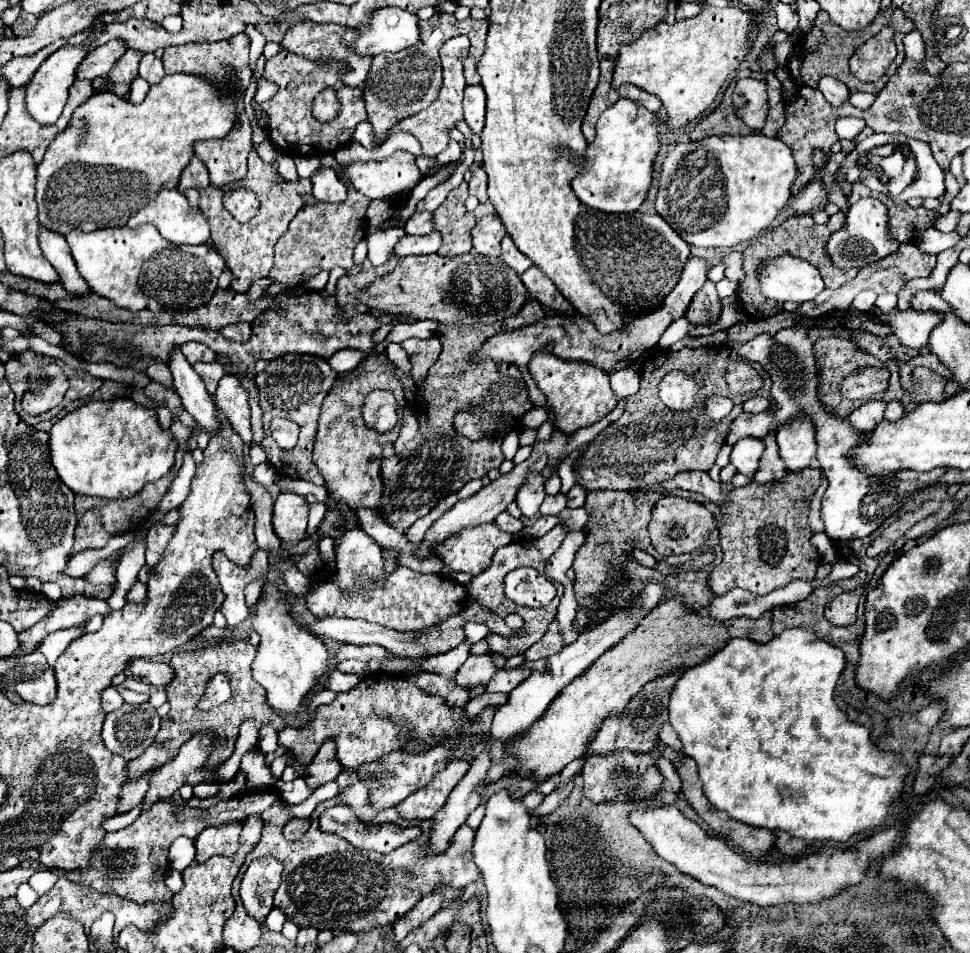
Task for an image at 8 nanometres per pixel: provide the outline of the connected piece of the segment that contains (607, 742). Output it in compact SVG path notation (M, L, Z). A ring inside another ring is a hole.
M671 673L671 675L665 675L665 677L659 677L651 683L647 683L625 707L623 715L621 717L611 717L603 723L599 735L595 737L595 741L589 745L585 757L591 757L591 755L607 755L611 751L623 751L623 749L629 749L629 751L639 751L639 753L645 753L645 751L653 751L655 743L657 743L657 733L659 733L659 727L667 721L667 701L669 701L669 693L675 685L675 681L679 679L679 673Z

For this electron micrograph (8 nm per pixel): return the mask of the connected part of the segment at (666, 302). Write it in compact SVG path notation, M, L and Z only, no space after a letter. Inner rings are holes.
M689 259L685 269L683 269L683 275L679 279L679 283L675 285L675 289L663 299L663 305L659 305L659 309L653 309L651 313L641 313L639 317L627 317L627 321L623 321L621 329L617 329L615 333L607 333L607 335L601 335L595 325L583 317L583 315L547 315L543 317L541 321L529 325L529 327L523 327L523 329L517 329L517 331L505 331L505 333L499 333L499 335L493 335L489 337L485 343L483 343L483 353L475 353L473 359L479 363L479 361L485 361L485 359L491 359L495 363L511 363L511 365L517 365L519 371L523 373L523 379L527 381L529 385L529 371L527 371L527 363L531 359L531 355L545 347L547 343L553 343L555 341L555 355L563 357L563 359L581 359L581 361L587 361L607 373L613 373L613 371L619 371L619 369L625 369L625 361L635 361L645 349L657 345L661 333L669 327L671 321L679 319L681 315L685 315L693 295L701 289L701 285L707 281L707 271L709 267L701 261L701 259Z

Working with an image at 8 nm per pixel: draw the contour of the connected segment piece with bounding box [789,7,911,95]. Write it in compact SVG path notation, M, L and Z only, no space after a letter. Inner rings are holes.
M887 7L885 11L879 13L879 17L873 21L873 25L869 25L865 31L853 31L853 33L841 31L837 25L831 23L831 19L827 17L827 13L819 11L817 17L815 17L815 21L813 21L811 31L801 33L799 39L797 39L799 57L793 57L793 59L789 61L789 73L791 73L791 77L795 79L795 83L797 83L799 87L803 87L803 85L805 85L805 87L817 87L817 83L819 83L821 77L831 75L831 77L835 77L835 79L847 83L847 87L851 89L851 93L855 93L855 91L867 91L867 93L877 95L877 93L887 85L887 81L879 79L877 83L863 83L863 81L859 81L857 77L851 75L849 67L847 67L847 61L849 61L849 57L853 55L853 51L855 51L859 45L863 45L867 39L871 39L873 35L877 35L877 33L881 31L883 21L889 21L889 25L895 29L894 41L899 53L897 53L897 57L895 57L895 63L893 63L893 65L889 67L889 71L887 71L887 75L895 75L895 71L899 69L899 65L901 65L903 59L905 59L905 51L902 41L907 33L911 33L911 25L907 25L907 21L903 21L903 13L899 13L899 9L895 9L895 7Z

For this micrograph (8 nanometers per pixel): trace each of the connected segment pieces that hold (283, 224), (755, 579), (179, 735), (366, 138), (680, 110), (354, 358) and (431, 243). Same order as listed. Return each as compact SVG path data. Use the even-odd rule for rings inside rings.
M257 151L249 153L249 171L247 177L243 179L243 187L251 189L257 197L259 197L259 213L247 221L247 223L239 223L235 221L235 217L231 217L231 213L227 213L227 209L223 207L223 189L215 189L215 187L207 187L201 193L201 211L209 221L211 227L211 241L217 247L219 255L227 261L227 267L233 273L233 281L231 281L231 289L237 293L247 293L251 283L257 279L267 277L267 273L271 271L273 265L273 247L279 241L279 237L287 231L291 219L297 215L297 211L303 207L303 193L311 193L311 181L309 179L299 179L297 183L285 181L277 169L273 165L267 165L259 159Z
M805 469L799 475L785 475L781 481L775 481L771 485L757 485L757 483L749 483L747 487L741 489L733 489L729 503L725 507L721 507L723 513L723 521L717 523L713 519L715 529L719 529L719 541L721 541L721 549L723 549L723 561L709 573L709 589L721 597L727 591L741 587L747 591L753 591L757 595L767 595L773 589L785 587L789 581L793 579L811 579L819 567L819 551L817 547L811 545L811 537L813 531L807 523L807 515L809 515L809 505L811 499L817 491L821 483L821 471L819 469ZM773 521L775 527L785 535L785 537L773 537Z
M237 639L223 641L217 647L207 647L207 649L201 649L201 651L195 649L195 651L177 651L177 653L173 653L171 667L175 669L175 677L173 677L171 685L167 685L167 701L171 705L171 711L169 711L167 717L161 719L161 731L157 733L151 747L141 757L127 763L129 777L137 779L137 777L141 777L141 773L147 773L149 769L155 769L157 765L159 767L165 765L167 761L171 761L177 755L179 747L193 733L199 733L199 731L211 731L211 733L219 735L219 747L215 749L215 753L211 753L209 763L207 763L209 767L211 765L217 767L217 765L221 765L223 761L227 761L231 757L239 727L241 727L241 723L245 719L253 719L259 725L273 723L277 727L277 731L281 731L285 727L283 717L269 709L265 690L261 685L255 683L253 677L249 675L249 665L253 663L253 659L255 659L255 647L251 643L247 643L247 641L237 641ZM219 671L225 673L229 677L229 681L231 681L231 689L233 689L231 699L225 701L223 705L211 709L209 713L195 711L195 703L205 693L207 681Z
M363 121L363 123L359 123L357 125L357 129L355 129L355 133L353 133L353 141L357 141L357 143L361 143L365 149L375 149L377 147L377 143L375 143L375 133L373 133L373 129L371 129L371 125L367 123L367 121Z
M703 5L703 11L693 19L677 21L675 25L661 23L655 29L649 29L647 33L643 33L631 45L625 45L621 49L611 85L619 87L623 83L633 83L633 85L645 89L647 93L657 95L669 113L669 121L667 121L669 129L683 127L711 107L711 103L715 101L715 97L717 97L719 89L723 87L723 83L727 81L727 77L731 73L735 73L737 67L745 61L745 57L749 55L751 45L757 37L759 25L761 25L759 17L761 17L761 13L757 9L743 11L739 7L719 9L719 7Z
M343 349L343 351L337 351L331 359L329 359L329 365L333 371L337 371L339 375L343 373L349 373L353 371L355 367L359 367L363 363L367 355L355 351L355 349Z
M431 231L429 235L421 235L421 237L407 235L397 243L395 255L399 255L399 257L429 255L429 253L437 253L441 249L441 245L443 245L443 237L439 231Z

